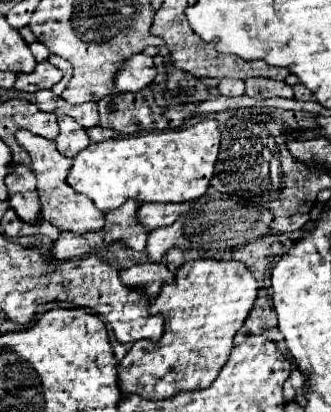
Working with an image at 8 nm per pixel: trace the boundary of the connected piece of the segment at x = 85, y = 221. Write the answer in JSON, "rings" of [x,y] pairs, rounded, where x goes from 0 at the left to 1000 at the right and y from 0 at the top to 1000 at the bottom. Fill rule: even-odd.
{"rings":[[[54,318],[48,323],[48,342],[91,371],[97,381],[97,415],[115,434],[115,468],[121,468],[121,493],[127,493],[127,527],[139,536],[151,536],[157,546],[169,546],[181,561],[218,561],[230,570],[248,566],[272,566],[290,556],[308,556],[314,546],[314,517],[302,517],[302,507],[284,502],[284,493],[260,478],[230,468],[205,444],[199,444],[199,425],[205,410],[218,400],[218,386],[199,386],[163,352],[163,342],[127,337],[91,318]]]}

